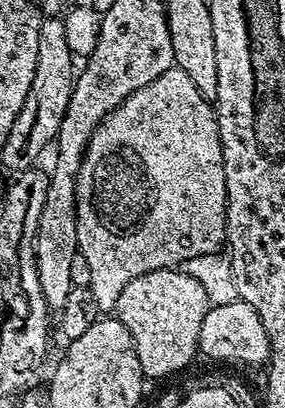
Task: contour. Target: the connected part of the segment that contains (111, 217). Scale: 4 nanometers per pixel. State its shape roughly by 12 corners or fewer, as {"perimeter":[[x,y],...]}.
{"perimeter":[[173,68],[105,119],[77,203],[99,311],[217,254],[213,105]]}

